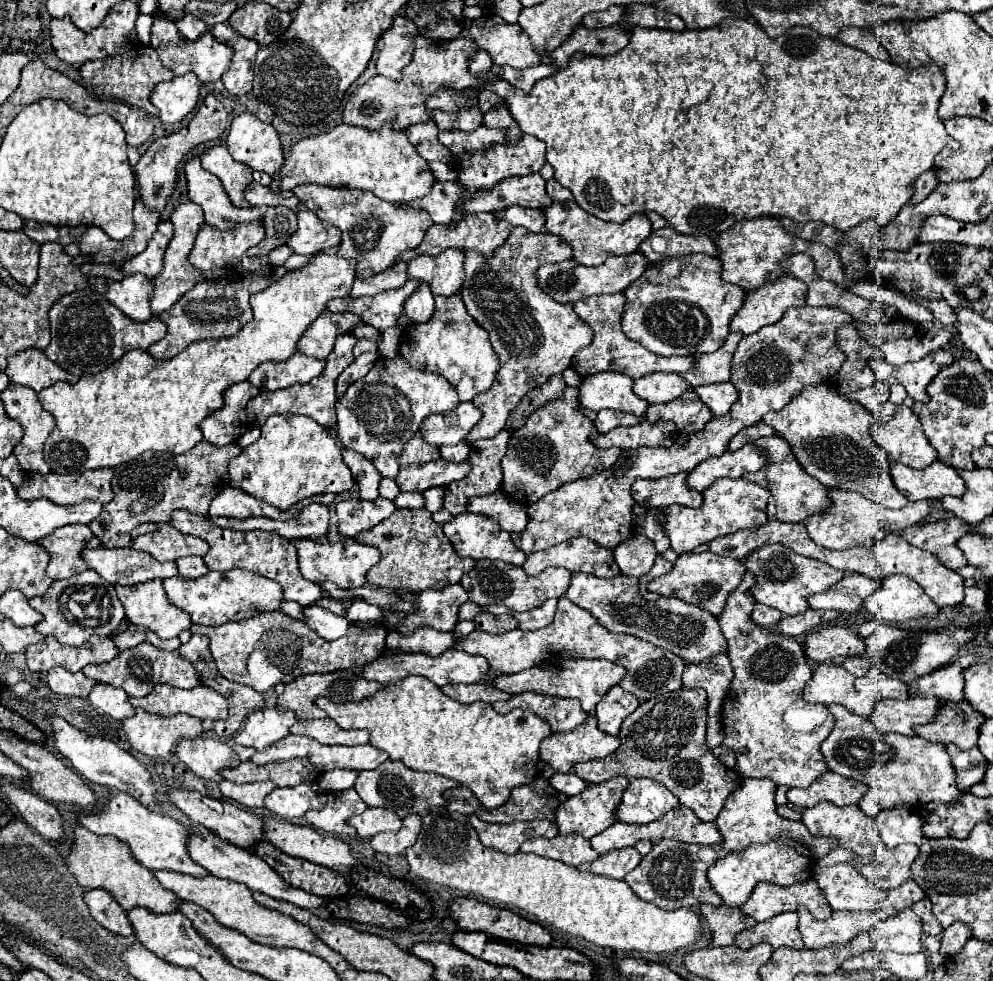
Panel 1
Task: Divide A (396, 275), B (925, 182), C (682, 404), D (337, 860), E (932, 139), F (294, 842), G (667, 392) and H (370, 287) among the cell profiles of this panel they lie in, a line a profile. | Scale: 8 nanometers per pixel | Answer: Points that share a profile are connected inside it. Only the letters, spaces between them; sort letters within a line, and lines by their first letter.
A H
B
C
D F
E
G

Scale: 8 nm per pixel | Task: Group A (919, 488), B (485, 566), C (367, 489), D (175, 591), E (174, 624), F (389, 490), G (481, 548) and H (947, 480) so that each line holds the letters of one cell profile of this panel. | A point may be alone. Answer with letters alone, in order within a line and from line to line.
A H
B
C
D
E
F
G

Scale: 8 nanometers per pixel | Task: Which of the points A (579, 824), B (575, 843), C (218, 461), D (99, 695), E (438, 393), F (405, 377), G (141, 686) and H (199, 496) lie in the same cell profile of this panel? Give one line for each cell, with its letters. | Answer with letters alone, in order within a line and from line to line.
A
B
C H
D
E F
G

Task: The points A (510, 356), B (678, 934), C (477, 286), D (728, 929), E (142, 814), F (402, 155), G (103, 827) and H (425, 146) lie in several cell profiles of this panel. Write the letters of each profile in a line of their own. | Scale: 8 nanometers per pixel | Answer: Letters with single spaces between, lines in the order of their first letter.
A C
B
D
E G
F
H

